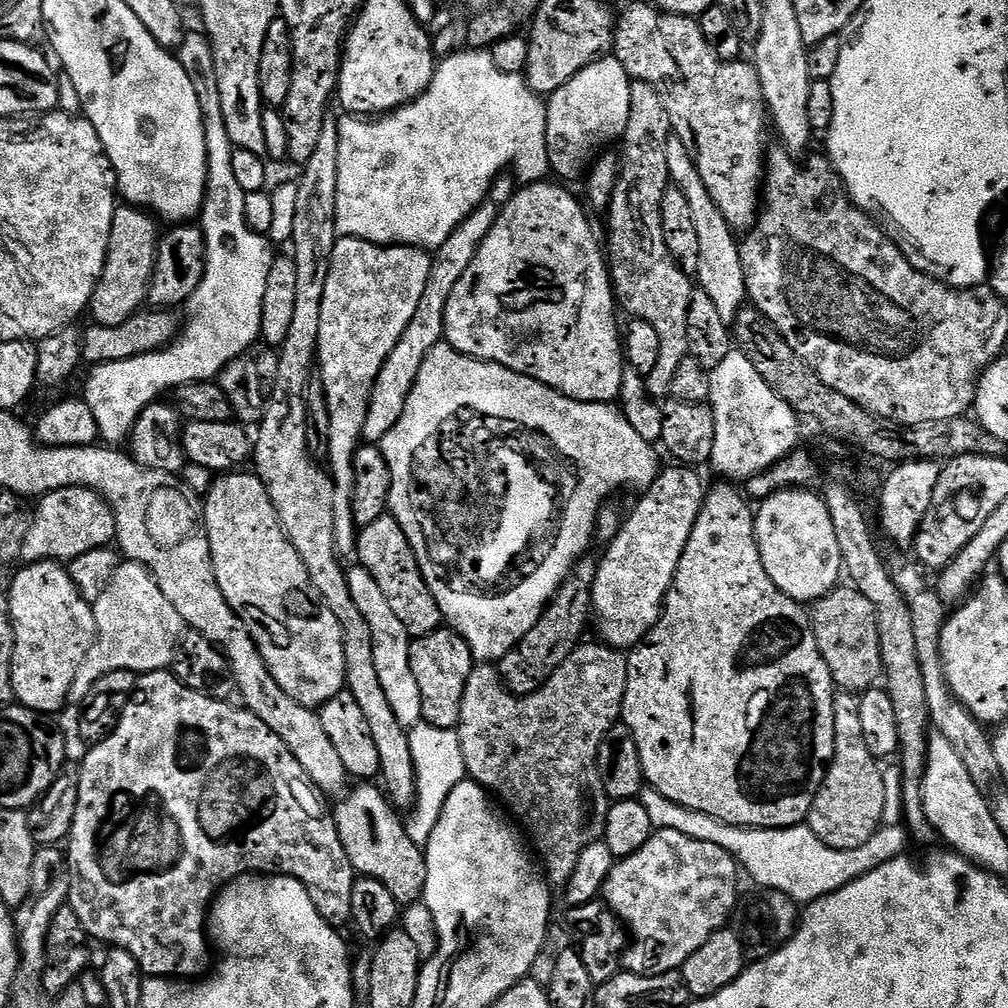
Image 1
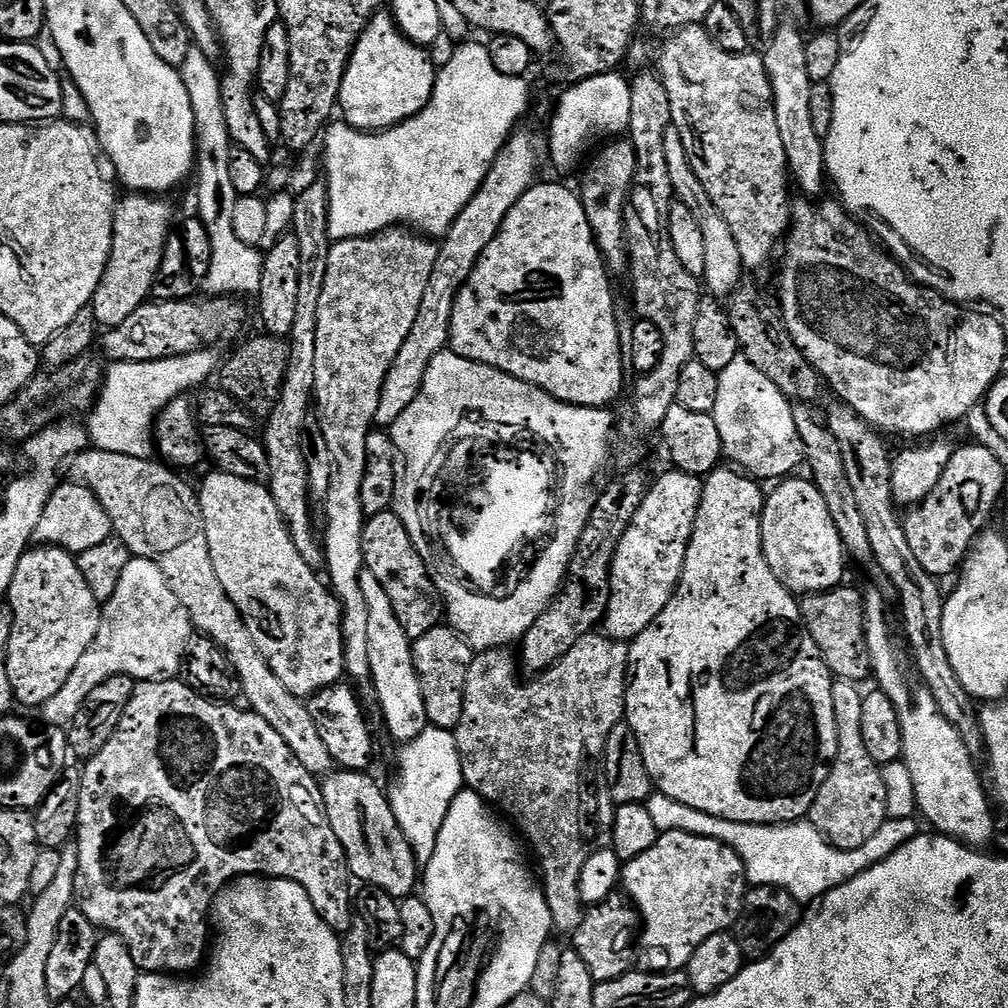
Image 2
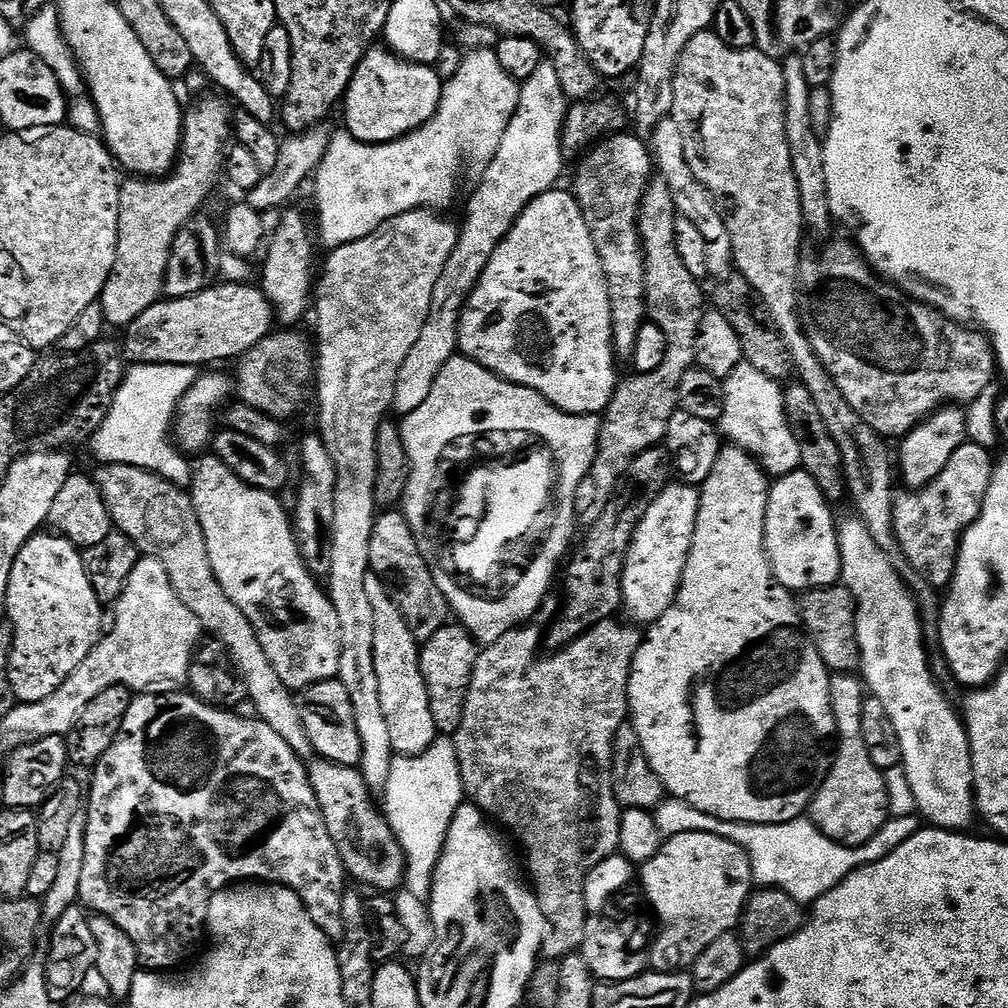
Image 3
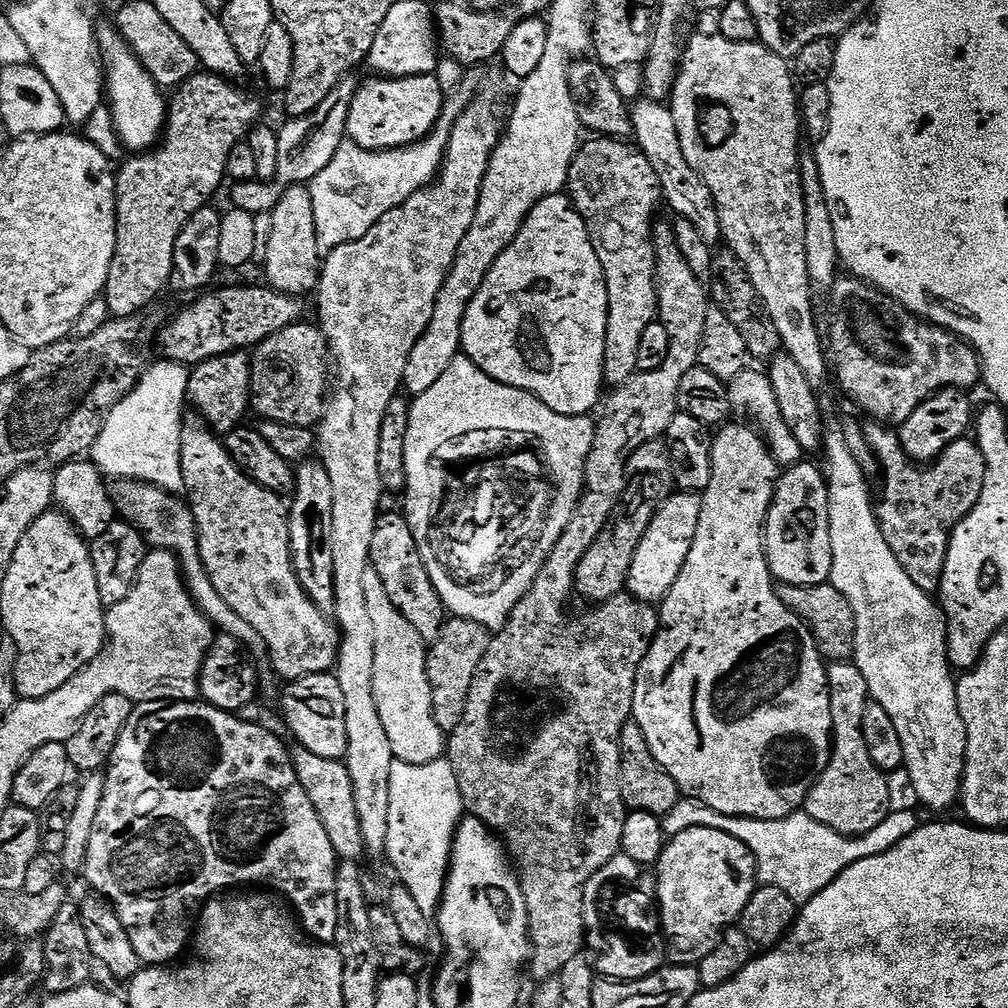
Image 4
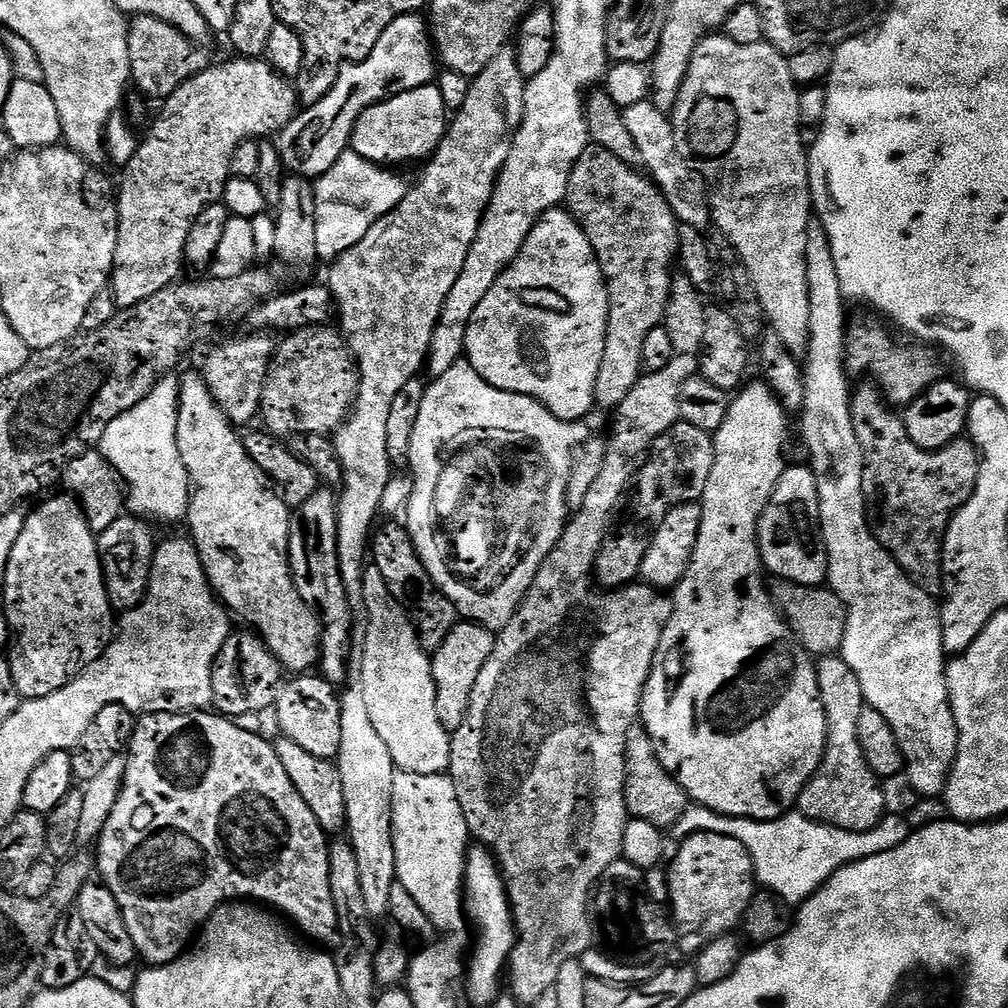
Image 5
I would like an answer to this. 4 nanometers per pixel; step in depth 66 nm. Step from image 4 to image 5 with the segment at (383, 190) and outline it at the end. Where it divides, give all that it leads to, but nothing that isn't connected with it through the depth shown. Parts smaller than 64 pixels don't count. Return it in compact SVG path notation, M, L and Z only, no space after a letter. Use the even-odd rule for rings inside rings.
M347 151L330 166L326 175L315 181L316 229L318 230L317 257L331 262L350 246L366 238L366 230L374 226L390 210L394 210L407 194L410 184L399 176L399 171L370 162L354 151Z

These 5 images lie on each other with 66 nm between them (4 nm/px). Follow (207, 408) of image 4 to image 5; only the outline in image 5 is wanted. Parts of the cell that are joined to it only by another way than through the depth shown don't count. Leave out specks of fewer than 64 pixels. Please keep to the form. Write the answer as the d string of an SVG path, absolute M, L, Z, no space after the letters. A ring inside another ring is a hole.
M248 334L237 340L228 340L220 344L204 360L202 375L214 402L220 412L232 425L248 424L260 416L262 386L266 382L272 354L276 351L277 341L268 334Z

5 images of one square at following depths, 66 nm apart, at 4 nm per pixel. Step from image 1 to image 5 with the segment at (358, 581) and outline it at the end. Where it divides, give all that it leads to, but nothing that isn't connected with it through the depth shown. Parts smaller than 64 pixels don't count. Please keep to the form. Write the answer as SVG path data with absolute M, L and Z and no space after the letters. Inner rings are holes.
M374 566L364 573L364 607L366 633L359 683L366 694L370 722L386 742L399 771L435 776L447 773L452 737L438 722L432 661L420 644L412 617L390 594L386 578Z

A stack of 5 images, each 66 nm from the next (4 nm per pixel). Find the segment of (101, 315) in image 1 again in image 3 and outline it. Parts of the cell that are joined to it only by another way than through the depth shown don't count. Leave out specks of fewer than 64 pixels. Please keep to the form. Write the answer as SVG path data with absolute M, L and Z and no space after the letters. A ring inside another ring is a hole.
M205 95L200 98L205 100L185 111L184 138L171 174L159 178L128 178L120 185L116 257L98 301L111 327L113 324L119 330L126 329L164 296L166 262L170 262L174 234L203 209L200 207L207 202L216 179L221 179L226 149L234 136L234 108L223 95L215 95Z

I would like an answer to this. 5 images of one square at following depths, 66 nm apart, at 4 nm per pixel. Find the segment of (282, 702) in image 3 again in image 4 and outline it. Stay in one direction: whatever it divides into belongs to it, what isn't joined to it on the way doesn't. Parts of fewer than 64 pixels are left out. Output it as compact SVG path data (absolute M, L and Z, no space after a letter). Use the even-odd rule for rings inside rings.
M117 479L110 491L119 519L133 524L144 535L149 549L176 554L188 593L213 625L223 635L239 640L253 657L267 657L268 647L266 642L262 642L262 634L258 634L258 630L254 630L254 626L250 626L250 622L246 622L246 618L242 618L242 614L238 614L234 606L230 606L230 602L226 602L222 594L218 594L218 590L214 590L214 582L200 557L200 539L196 533L196 519L191 507L179 495L156 488L153 484L143 484L141 480Z

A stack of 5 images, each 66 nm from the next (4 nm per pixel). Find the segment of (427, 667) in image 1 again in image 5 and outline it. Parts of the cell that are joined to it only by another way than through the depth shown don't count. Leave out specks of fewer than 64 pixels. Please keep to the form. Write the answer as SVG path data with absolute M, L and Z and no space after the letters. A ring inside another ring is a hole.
M458 622L450 634L446 634L446 642L431 653L432 677L436 687L436 705L438 706L438 722L448 733L458 730L462 722L466 722L466 710L470 710L470 694L474 694L474 682L478 682L478 674L482 674L482 666L486 666L486 658L496 645L496 636L489 628L475 622Z

